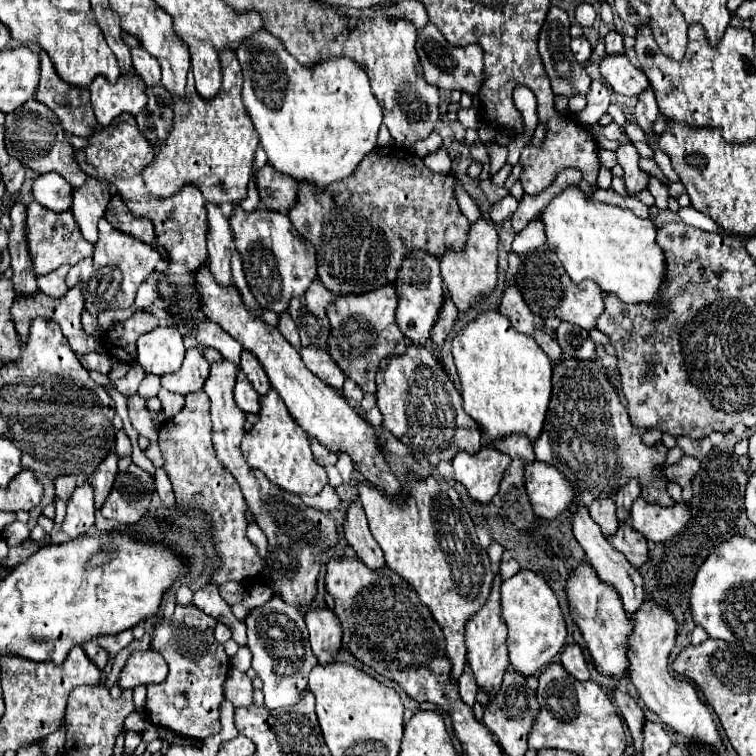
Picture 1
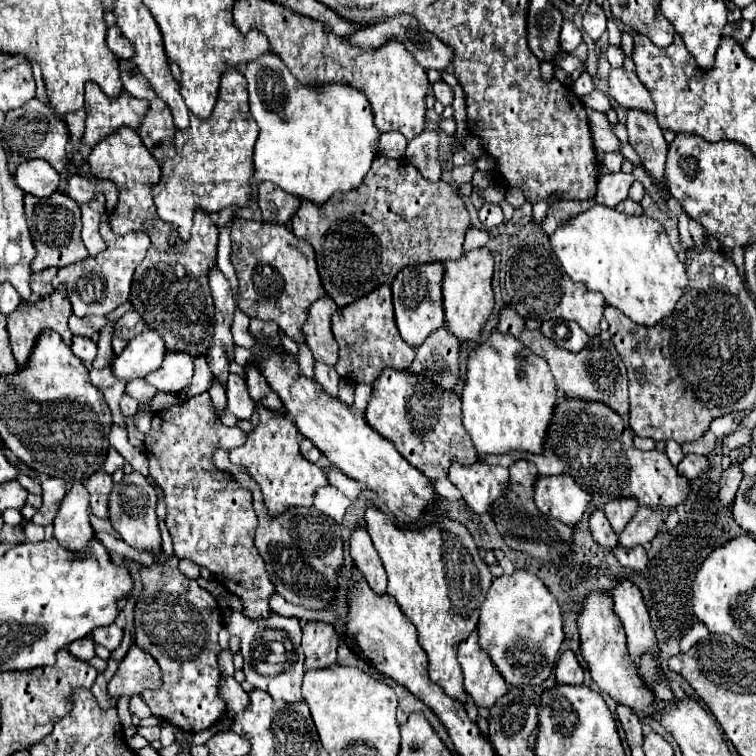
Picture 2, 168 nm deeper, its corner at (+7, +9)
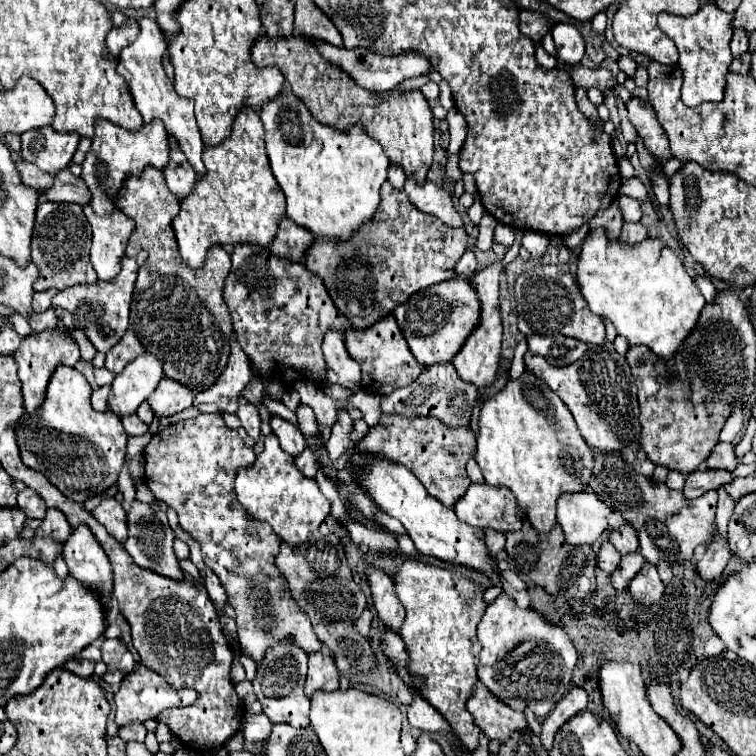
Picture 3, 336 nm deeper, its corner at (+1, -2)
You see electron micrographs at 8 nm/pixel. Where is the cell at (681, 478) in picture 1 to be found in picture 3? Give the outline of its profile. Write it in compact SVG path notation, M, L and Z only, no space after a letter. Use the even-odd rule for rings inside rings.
M698 467L696 471L686 475L686 485L684 485L684 495L688 499L694 499L710 489L718 489L720 485L726 485L734 479L732 471L728 469L708 469L708 467Z

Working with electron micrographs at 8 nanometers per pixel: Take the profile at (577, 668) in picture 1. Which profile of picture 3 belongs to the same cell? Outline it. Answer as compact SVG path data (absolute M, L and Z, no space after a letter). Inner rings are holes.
M572 687L570 693L566 693L566 697L562 701L556 703L554 711L548 713L548 717L542 723L542 745L546 747L546 751L552 749L552 741L554 741L554 733L558 731L558 727L562 727L562 723L566 723L566 719L574 717L578 711L584 711L588 703L588 695L584 687Z

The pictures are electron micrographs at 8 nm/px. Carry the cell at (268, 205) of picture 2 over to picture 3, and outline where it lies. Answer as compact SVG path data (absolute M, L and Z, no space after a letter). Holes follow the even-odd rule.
M282 217L276 239L270 245L270 251L274 255L282 255L286 259L302 261L306 249L312 245L312 241L314 241L314 235L310 235L310 231L304 231L304 227L294 223L290 217Z

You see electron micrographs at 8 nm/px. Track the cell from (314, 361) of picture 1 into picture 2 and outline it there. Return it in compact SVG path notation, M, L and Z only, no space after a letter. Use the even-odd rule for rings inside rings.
M316 362L316 382L322 386L322 390L328 396L338 398L338 382L340 382L340 376L336 374L334 366L326 366L322 362Z

